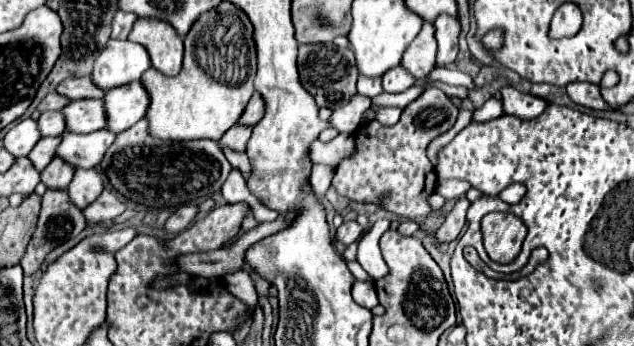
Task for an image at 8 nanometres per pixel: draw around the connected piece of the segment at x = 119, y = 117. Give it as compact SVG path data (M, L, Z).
M134 81L130 85L110 89L102 101L106 109L106 129L112 133L122 133L144 117L148 95L140 81Z

